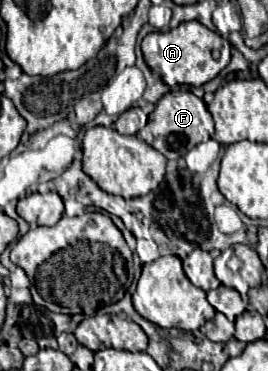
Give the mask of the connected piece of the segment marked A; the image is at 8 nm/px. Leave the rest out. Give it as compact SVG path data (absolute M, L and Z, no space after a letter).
M186 21L166 33L148 33L142 39L142 55L148 67L158 73L166 85L202 87L230 63L230 43L224 41L216 31L204 27L200 21Z

